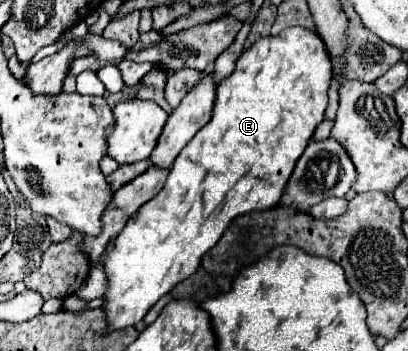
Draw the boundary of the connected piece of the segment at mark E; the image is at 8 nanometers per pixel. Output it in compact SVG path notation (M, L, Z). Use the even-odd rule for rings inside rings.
M290 27L278 37L262 37L238 57L234 73L218 85L210 121L208 115L214 97L212 75L206 75L202 83L182 99L182 103L168 117L164 131L150 155L150 163L160 169L170 169L170 163L174 163L168 179L160 193L130 217L126 227L114 239L112 251L106 253L104 273L108 279L108 289L102 297L102 309L108 321L108 331L126 329L128 325L142 321L162 295L170 293L180 281L192 277L200 267L202 255L218 243L232 219L250 211L270 209L280 201L298 157L304 153L314 129L324 121L330 81L332 61L324 49L324 41L318 37L318 33Z

